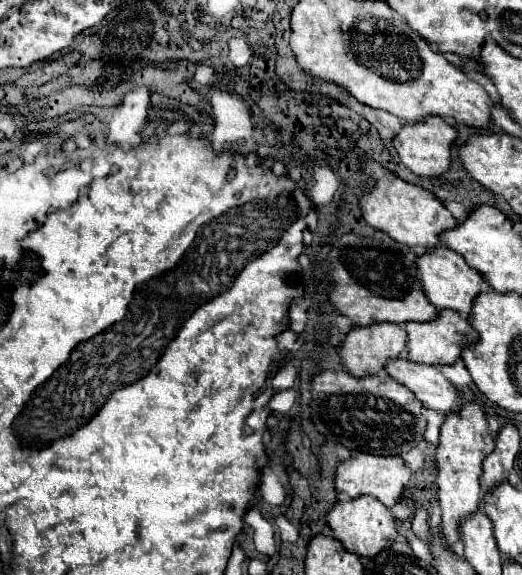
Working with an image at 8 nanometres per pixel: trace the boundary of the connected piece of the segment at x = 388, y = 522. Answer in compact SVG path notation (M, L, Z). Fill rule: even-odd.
M359 497L359 499L349 499L349 501L337 501L331 511L327 513L327 525L333 531L333 537L341 541L341 545L363 557L375 557L383 547L387 547L395 537L395 521L391 511L381 503L375 501L375 497Z

